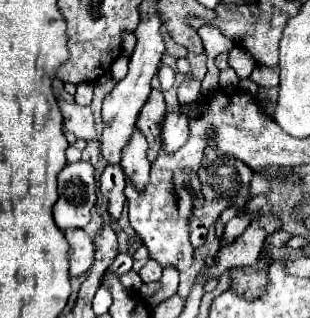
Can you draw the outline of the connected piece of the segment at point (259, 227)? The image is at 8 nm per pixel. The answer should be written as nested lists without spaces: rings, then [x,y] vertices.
[[[262,217],[254,223],[250,223],[246,227],[246,231],[240,235],[240,239],[234,245],[228,245],[228,249],[224,249],[218,255],[218,265],[210,269],[210,277],[218,277],[224,269],[228,267],[236,267],[236,265],[254,265],[262,245],[264,245],[264,237],[270,235],[272,231],[276,231],[280,227],[280,223],[274,217]]]

